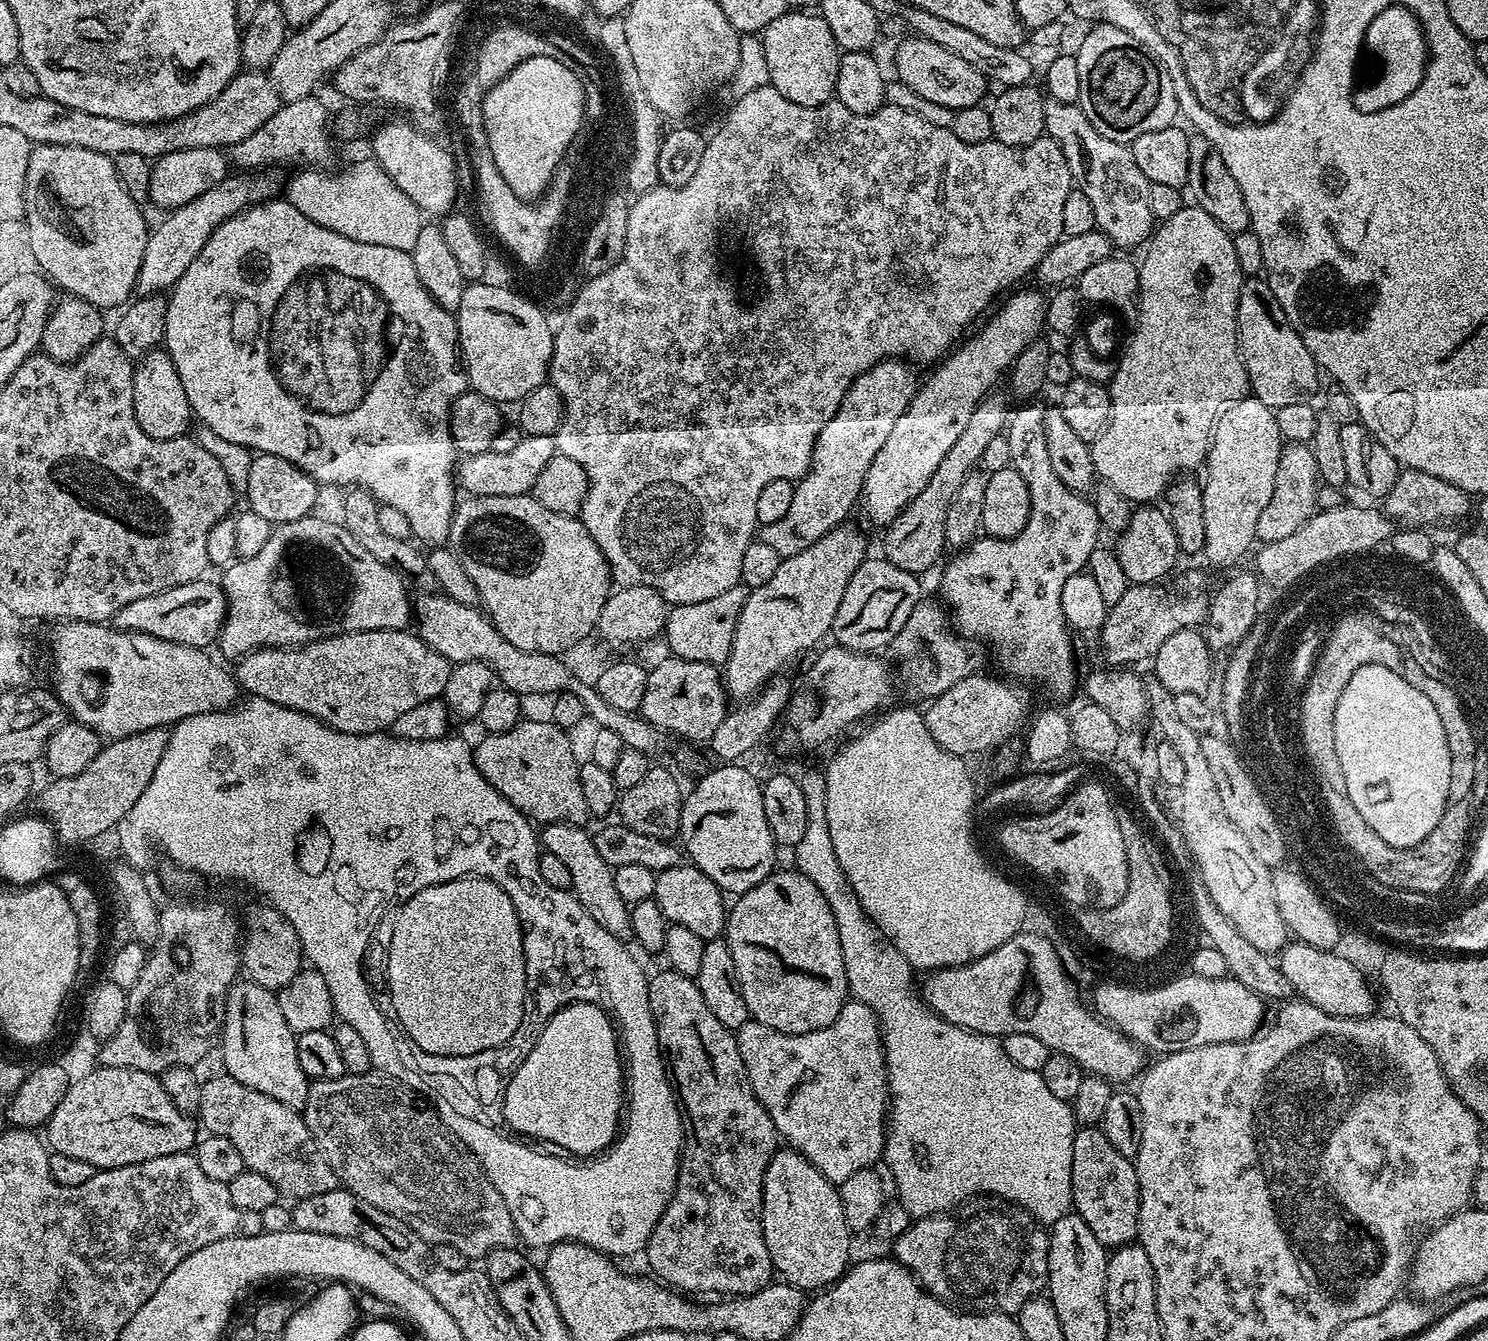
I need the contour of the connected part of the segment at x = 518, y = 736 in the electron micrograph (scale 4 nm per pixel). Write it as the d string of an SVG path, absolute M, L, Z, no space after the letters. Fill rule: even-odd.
M521 719L510 730L493 732L485 735L484 741L474 748L474 759L482 778L502 794L502 798L509 800L519 812L523 812L529 820L546 824L579 824L587 825L590 813L586 806L586 797L582 794L582 778L580 777L581 761L576 760L576 752L572 749L572 740L565 729L552 723L551 719L528 720Z

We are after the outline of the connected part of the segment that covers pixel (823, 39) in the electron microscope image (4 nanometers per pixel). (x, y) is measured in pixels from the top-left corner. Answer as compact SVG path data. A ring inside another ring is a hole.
M789 10L781 17L775 18L762 31L762 39L766 52L767 69L769 71L769 84L782 94L782 98L790 98L790 102L798 102L798 106L819 106L836 95L838 82L838 66L842 49L835 41L830 26L823 17L812 12L795 12Z

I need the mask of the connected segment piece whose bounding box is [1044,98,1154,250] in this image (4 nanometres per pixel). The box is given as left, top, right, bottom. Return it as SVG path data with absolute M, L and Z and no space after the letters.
M1051 98L1045 99L1044 131L1054 142L1058 142L1062 154L1066 154L1066 166L1070 166L1070 174L1075 187L1080 188L1082 194L1086 194L1086 198L1090 198L1091 204L1094 205L1097 229L1104 232L1108 241L1120 250L1136 248L1139 244L1140 247L1147 245L1154 231L1154 221L1150 214L1150 186L1152 184L1146 178L1146 174L1138 170L1138 162L1134 162L1131 147L1106 138L1106 134L1098 134L1098 130L1090 126L1090 118L1086 118L1079 103L1063 104Z

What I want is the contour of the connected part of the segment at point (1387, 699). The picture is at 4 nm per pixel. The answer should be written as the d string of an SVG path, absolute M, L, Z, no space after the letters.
M1377 664L1362 666L1358 670L1354 670L1354 674L1348 678L1346 686L1338 698L1338 706L1334 710L1334 746L1338 754L1338 762L1342 762L1342 775L1346 782L1346 790L1349 792L1350 802L1354 802L1354 810L1358 810L1358 814L1362 814L1367 828L1374 834L1378 834L1378 838L1382 838L1382 842L1390 842L1390 846L1395 848L1413 848L1424 841L1426 834L1430 834L1430 830L1434 830L1434 826L1440 824L1440 820L1444 817L1450 804L1448 799L1450 794L1450 746L1446 746L1446 730L1442 730L1442 722L1438 719L1430 698L1426 698L1426 694L1422 694L1422 690L1414 690L1414 686L1410 686L1410 682L1406 682L1406 678L1402 678L1397 672L1386 666Z

